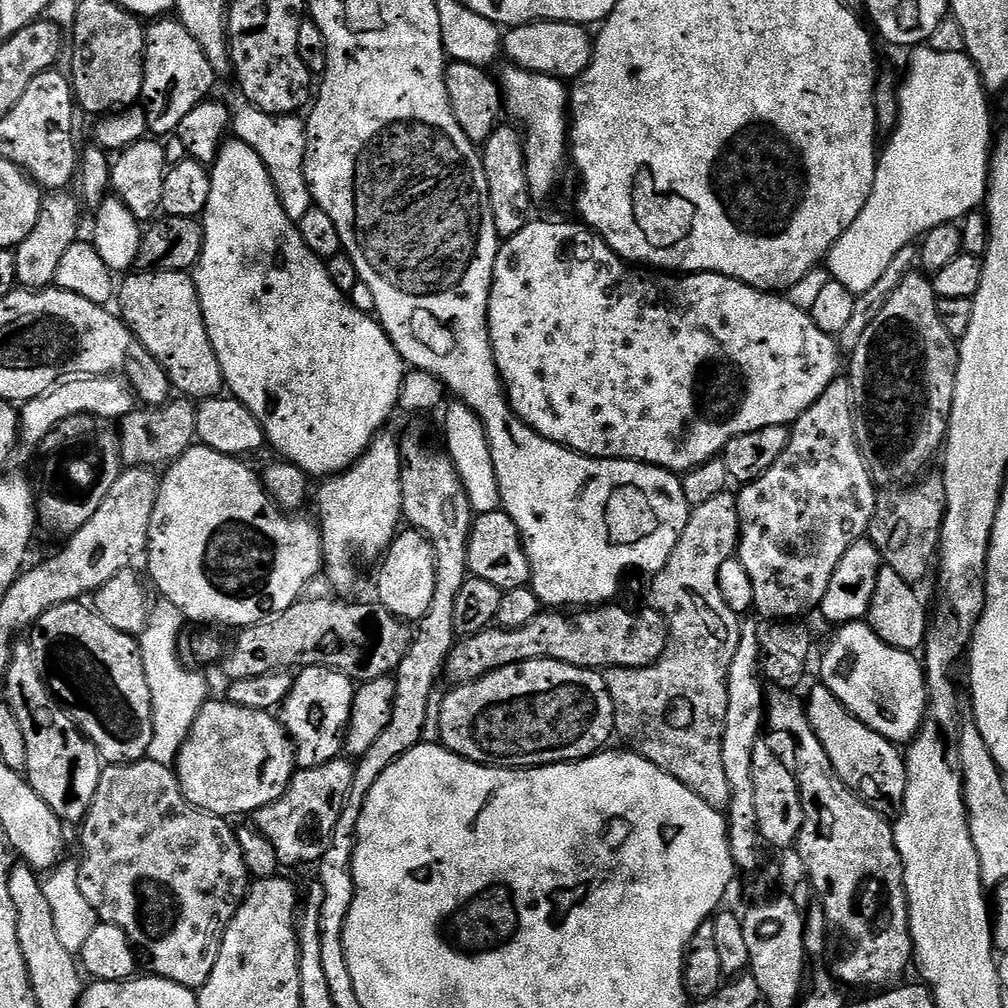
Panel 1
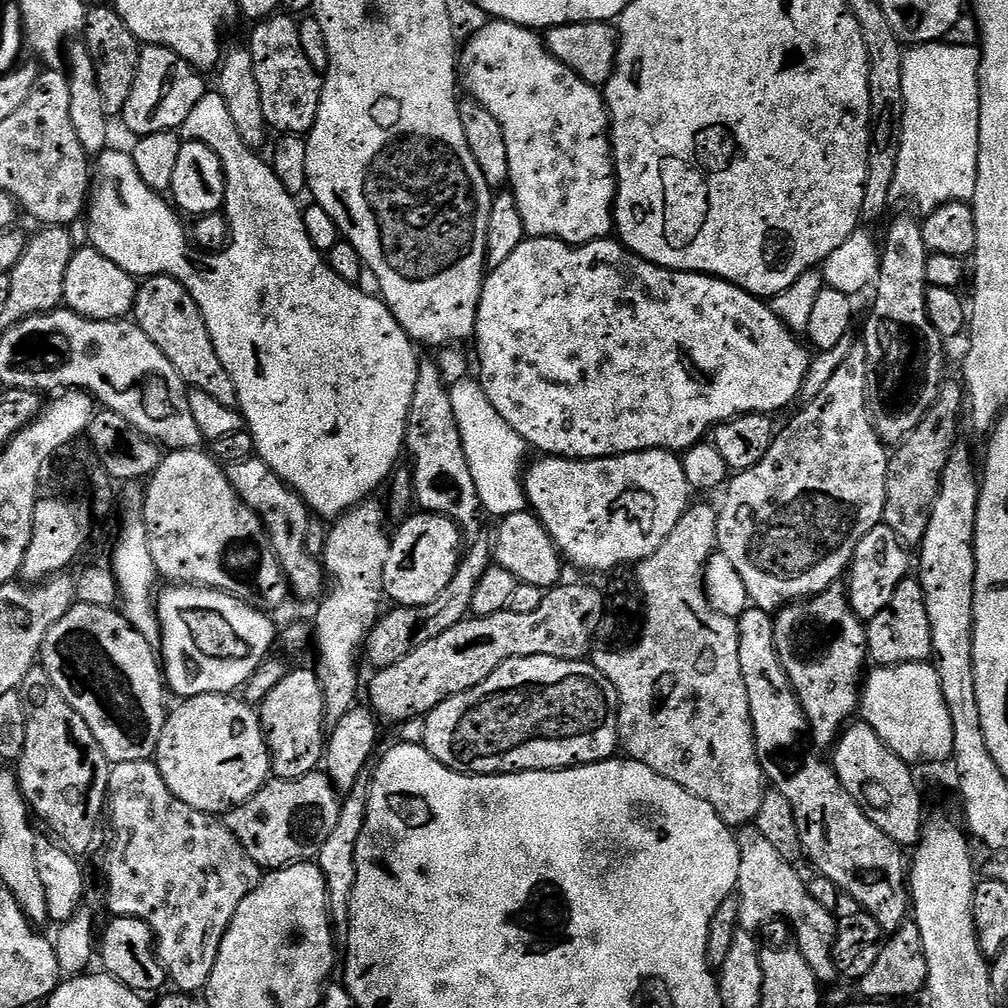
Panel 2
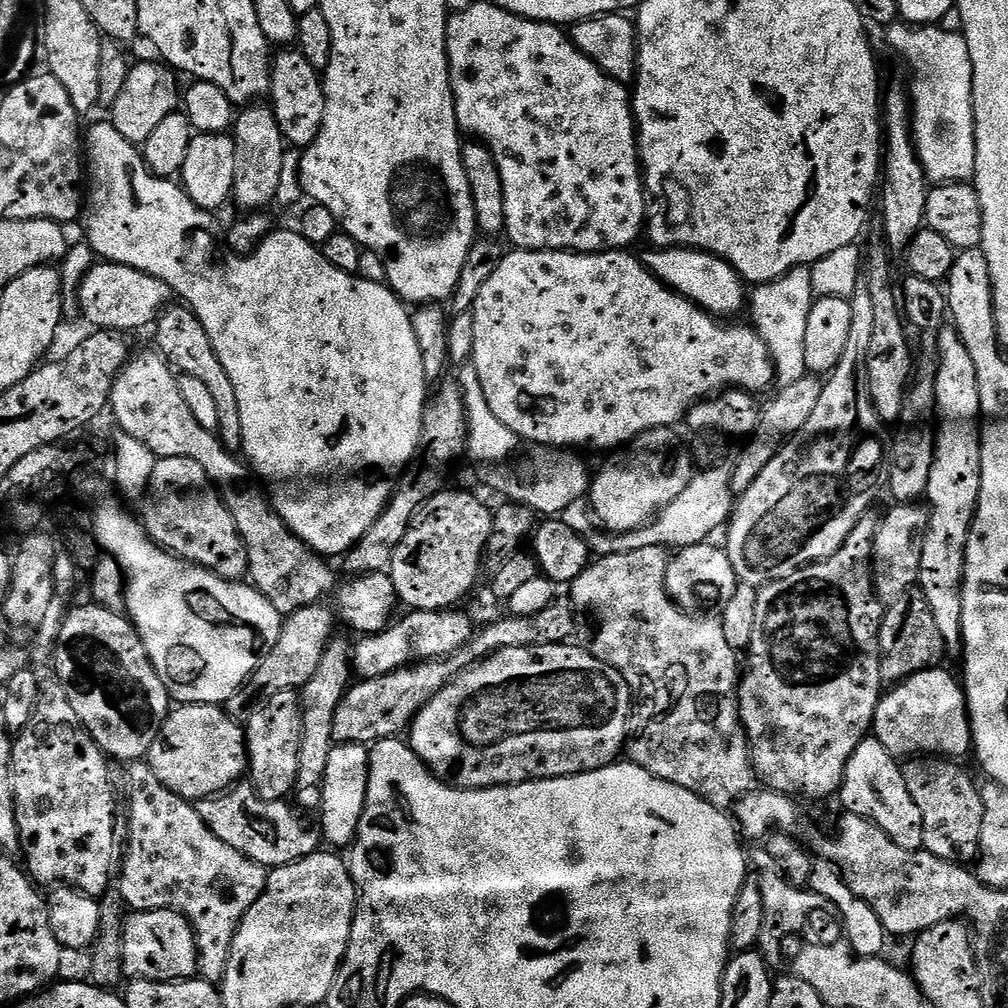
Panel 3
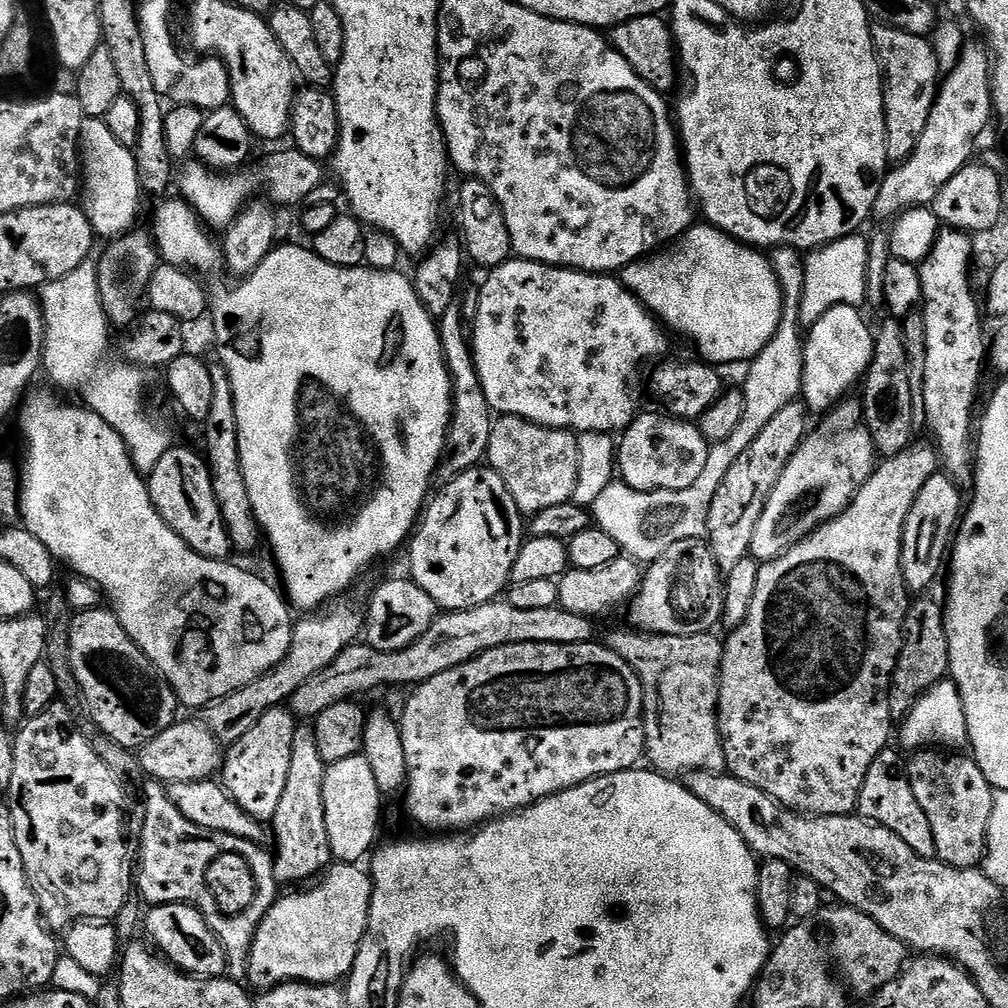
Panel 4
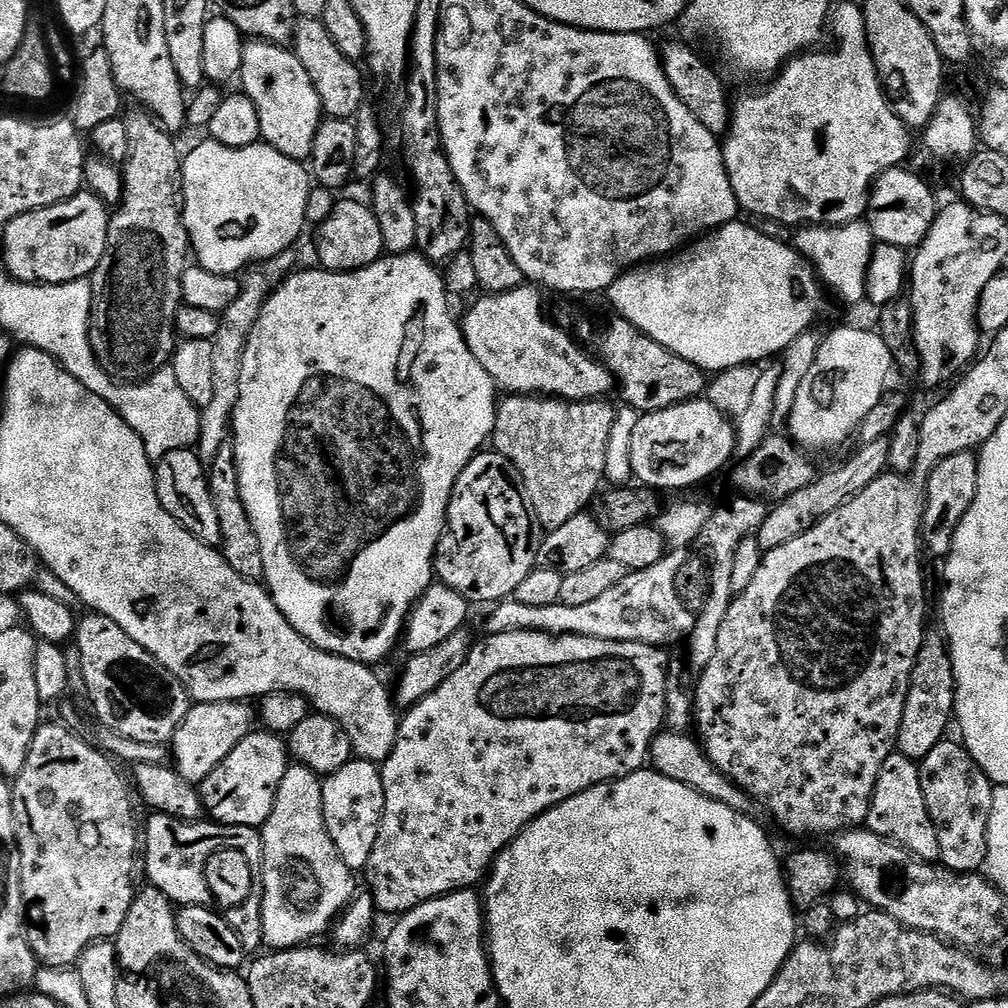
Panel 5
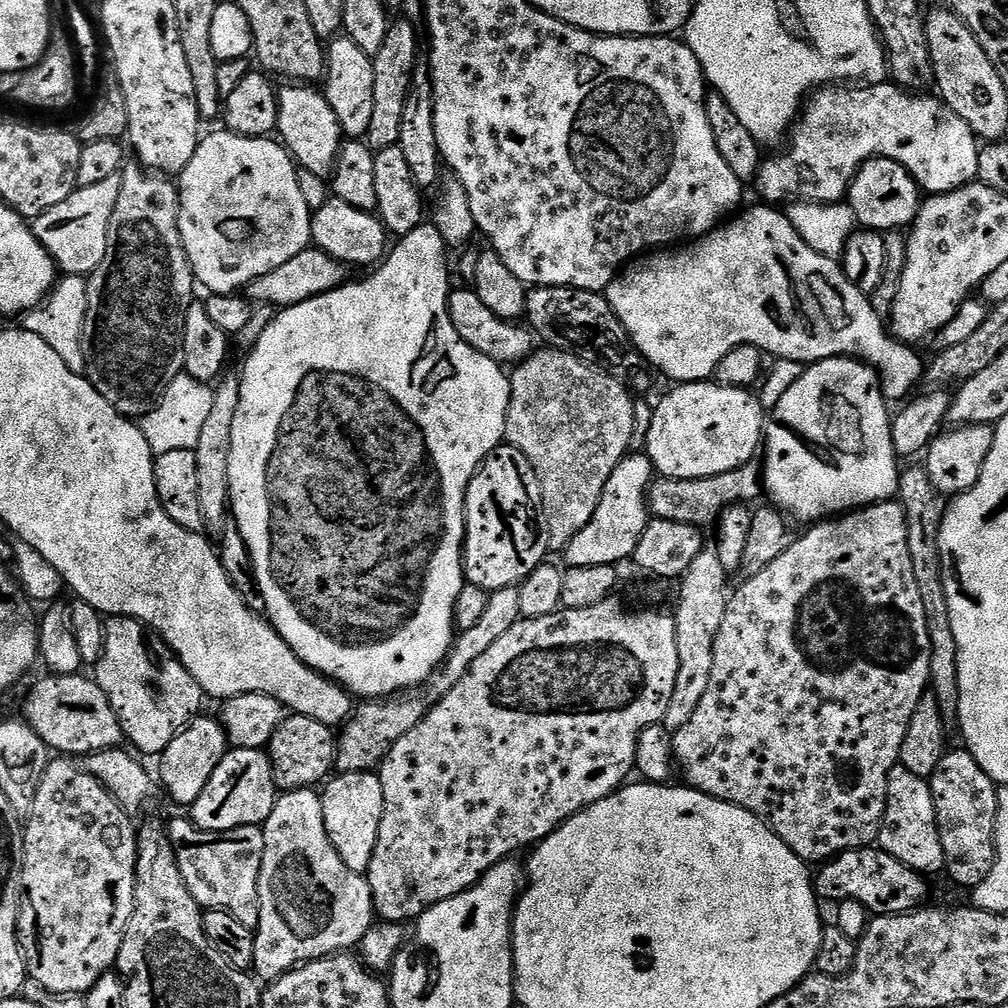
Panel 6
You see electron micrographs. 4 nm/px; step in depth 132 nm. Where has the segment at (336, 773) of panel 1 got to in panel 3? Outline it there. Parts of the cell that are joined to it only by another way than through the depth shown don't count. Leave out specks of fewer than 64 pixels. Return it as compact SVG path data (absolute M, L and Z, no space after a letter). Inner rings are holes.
M240 782L208 800L195 801L198 814L226 846L234 846L238 854L246 854L269 870L290 866L310 854L321 851L322 833L315 823L312 824L287 799L267 800L262 798L251 783Z

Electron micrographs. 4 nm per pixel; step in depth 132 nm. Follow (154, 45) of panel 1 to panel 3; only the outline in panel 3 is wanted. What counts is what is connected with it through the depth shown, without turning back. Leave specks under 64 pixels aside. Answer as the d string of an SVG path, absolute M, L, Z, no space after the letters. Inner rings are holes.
M155 59L148 60L145 64L133 63L128 70L128 77L122 86L122 91L118 93L118 98L114 98L114 102L110 106L110 123L114 126L114 130L118 130L118 134L122 134L122 138L126 138L130 143L143 146L146 138L150 138L151 132L164 121L171 112L177 111L182 104L182 84L178 79L177 73L169 68L167 63L157 62Z

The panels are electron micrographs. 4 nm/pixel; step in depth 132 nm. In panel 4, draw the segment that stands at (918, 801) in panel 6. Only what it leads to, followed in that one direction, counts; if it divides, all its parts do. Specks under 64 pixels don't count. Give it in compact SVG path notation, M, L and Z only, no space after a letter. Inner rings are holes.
M885 748L882 754L878 754L878 758L874 758L870 770L866 770L856 806L859 815L865 820L886 826L886 830L898 834L898 838L902 838L902 842L906 842L914 854L931 860L936 855L934 834L930 831L930 822L922 806L918 806L918 798L914 798L914 790L910 790L905 757L900 757L894 748Z

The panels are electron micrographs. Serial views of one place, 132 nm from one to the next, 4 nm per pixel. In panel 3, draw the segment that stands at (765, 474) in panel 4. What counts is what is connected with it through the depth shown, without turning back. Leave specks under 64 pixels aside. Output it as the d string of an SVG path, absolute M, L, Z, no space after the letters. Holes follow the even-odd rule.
M809 374L798 378L798 382L783 385L779 389L780 393L769 404L763 405L758 430L745 443L748 445L741 450L740 457L734 460L732 470L733 493L741 494L746 491L754 482L754 478L758 478L758 474L762 474L762 470L766 470L766 466L770 466L772 459L784 449L784 445L791 440L792 436L798 434L798 430L802 430L802 426L806 426L807 420L812 417L822 398L823 389L824 380L819 375Z

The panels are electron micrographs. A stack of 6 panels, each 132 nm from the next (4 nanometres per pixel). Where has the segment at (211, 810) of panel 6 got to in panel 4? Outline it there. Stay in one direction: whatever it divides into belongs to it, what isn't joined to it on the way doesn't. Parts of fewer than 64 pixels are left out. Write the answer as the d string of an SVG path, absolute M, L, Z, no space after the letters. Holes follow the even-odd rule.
M287 707L266 710L262 719L237 744L227 749L218 773L224 788L256 820L270 822L278 810L282 790L286 790L286 777L290 774L290 750L298 720Z

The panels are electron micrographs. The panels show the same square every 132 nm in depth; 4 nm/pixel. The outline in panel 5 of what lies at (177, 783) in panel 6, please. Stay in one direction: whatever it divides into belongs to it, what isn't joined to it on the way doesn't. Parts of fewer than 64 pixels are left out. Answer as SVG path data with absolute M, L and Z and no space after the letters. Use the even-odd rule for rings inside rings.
M242 700L193 703L170 741L170 760L176 772L182 774L186 782L199 786L203 780L210 778L210 774L214 774L214 770L218 770L222 758L226 758L226 754L230 754L242 738L254 731L257 720L257 709Z

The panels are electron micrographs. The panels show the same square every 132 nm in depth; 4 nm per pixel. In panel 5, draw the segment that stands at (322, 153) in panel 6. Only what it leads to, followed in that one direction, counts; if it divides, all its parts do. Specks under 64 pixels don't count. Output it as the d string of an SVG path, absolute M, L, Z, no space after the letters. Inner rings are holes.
M253 39L245 43L238 84L258 106L261 141L278 150L278 154L286 154L286 158L311 161L314 140L321 120L325 119L324 107L314 82L310 82L310 74L306 74L291 47L273 44L271 40Z

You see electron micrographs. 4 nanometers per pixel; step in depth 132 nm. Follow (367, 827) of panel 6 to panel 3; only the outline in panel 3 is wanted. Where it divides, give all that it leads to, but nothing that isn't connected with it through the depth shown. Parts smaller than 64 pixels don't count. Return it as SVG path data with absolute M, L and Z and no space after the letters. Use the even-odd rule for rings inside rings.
M336 744L330 750L330 758L326 762L326 778L320 788L322 802L318 809L318 827L323 839L333 844L329 844L333 849L347 849L360 829L368 793L368 754L369 749L362 744Z

